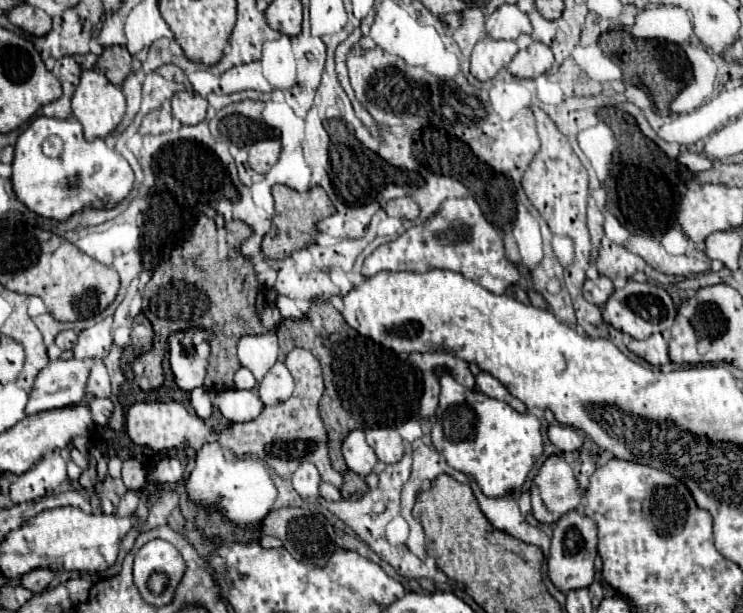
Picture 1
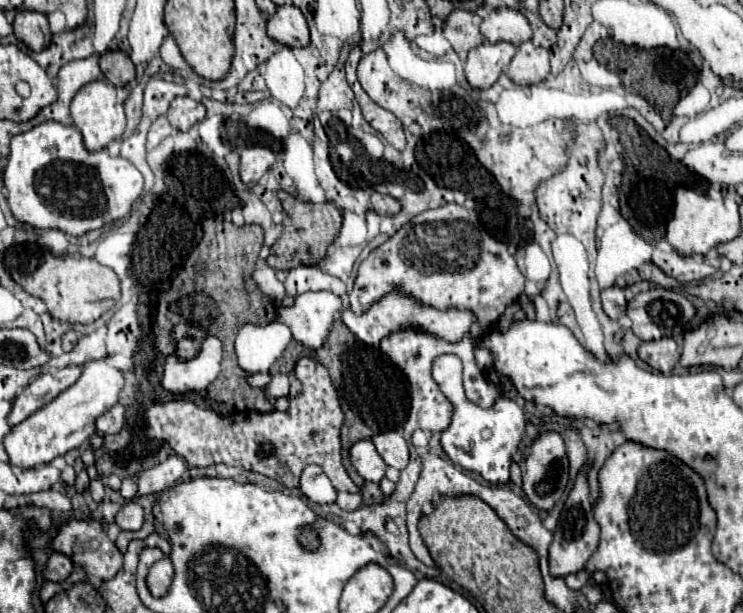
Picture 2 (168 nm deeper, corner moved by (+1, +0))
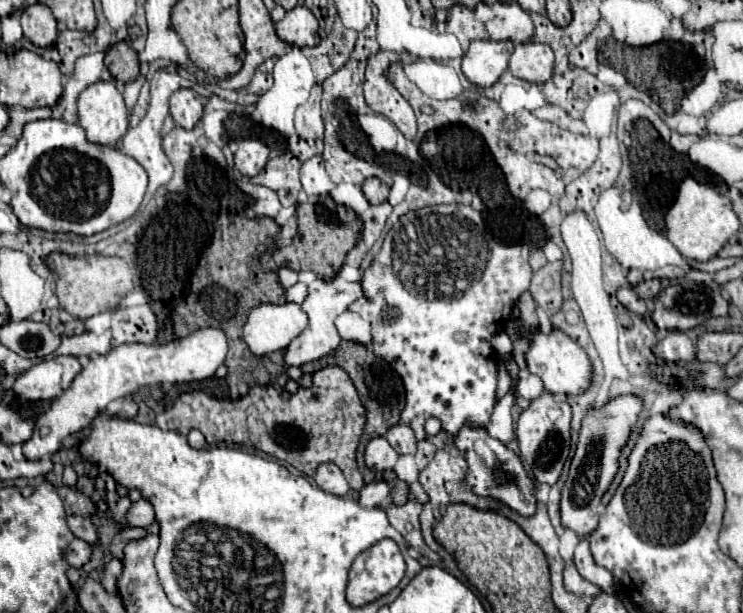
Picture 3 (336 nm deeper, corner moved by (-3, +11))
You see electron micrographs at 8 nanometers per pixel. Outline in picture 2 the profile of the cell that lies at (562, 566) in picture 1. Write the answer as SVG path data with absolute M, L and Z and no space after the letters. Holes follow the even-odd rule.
M585 463L585 467L581 467L577 481L561 511L557 531L553 533L553 543L549 547L549 571L553 577L565 577L569 573L577 573L585 569L585 563L589 561L589 557L595 553L599 545L599 525L593 519L593 505L589 501L589 481L587 481L589 469L591 463Z

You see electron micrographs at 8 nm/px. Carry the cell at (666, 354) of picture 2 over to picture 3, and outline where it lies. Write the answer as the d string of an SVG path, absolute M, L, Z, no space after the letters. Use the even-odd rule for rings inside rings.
M669 332L657 348L659 356L667 362L695 362L695 344L683 332Z

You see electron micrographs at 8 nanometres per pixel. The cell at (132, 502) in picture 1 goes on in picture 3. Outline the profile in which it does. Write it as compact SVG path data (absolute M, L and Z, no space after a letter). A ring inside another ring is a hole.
M141 498L141 500L131 504L131 508L127 512L127 524L129 526L143 526L143 528L147 528L153 520L155 520L153 506L145 498Z

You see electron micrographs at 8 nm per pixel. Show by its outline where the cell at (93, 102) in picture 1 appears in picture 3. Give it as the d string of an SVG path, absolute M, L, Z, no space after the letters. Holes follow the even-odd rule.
M113 80L87 86L79 94L77 106L79 124L87 132L89 142L115 146L117 140L127 132L129 110Z

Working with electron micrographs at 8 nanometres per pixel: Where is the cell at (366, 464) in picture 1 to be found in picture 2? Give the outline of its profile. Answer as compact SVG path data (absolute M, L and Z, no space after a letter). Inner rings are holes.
M365 439L365 441L357 441L351 447L351 463L355 465L355 469L359 471L359 475L365 481L375 481L379 483L385 477L385 461L381 459L381 455L377 453L377 449L373 447L373 441Z

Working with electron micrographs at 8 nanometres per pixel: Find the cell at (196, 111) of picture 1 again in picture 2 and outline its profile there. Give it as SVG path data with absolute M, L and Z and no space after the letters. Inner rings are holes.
M177 97L169 105L167 119L179 131L189 131L197 121L205 117L205 107L191 97Z

